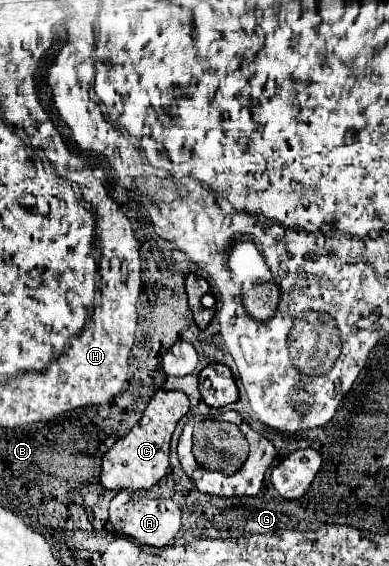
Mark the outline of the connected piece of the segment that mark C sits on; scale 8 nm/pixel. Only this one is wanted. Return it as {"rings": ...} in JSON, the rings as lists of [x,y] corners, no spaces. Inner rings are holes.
{"rings":[[[158,390],[158,392],[152,396],[148,408],[144,410],[142,422],[138,422],[124,438],[120,438],[120,440],[104,454],[104,458],[102,458],[100,484],[102,484],[104,488],[108,488],[108,490],[114,490],[114,492],[120,492],[120,490],[124,490],[124,488],[128,488],[128,490],[150,490],[152,486],[156,486],[156,484],[166,476],[166,472],[168,472],[170,438],[172,438],[172,432],[174,432],[178,420],[186,416],[188,406],[190,406],[190,402],[188,402],[188,396],[186,396],[184,392],[178,392],[178,390]]]}

